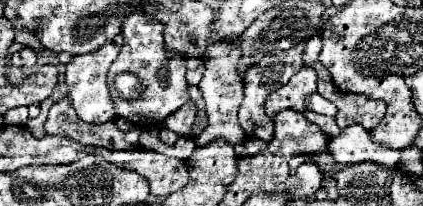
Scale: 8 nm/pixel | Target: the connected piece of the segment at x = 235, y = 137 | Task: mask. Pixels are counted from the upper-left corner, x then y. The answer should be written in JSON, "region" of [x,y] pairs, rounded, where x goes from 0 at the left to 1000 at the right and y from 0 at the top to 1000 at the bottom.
{"region":[[[511,199],[511,209],[492,209],[487,257],[482,257],[482,306],[487,306],[487,345],[478,393],[468,403],[478,471],[487,490],[487,558],[492,558],[492,617],[487,636],[478,636],[468,665],[459,665],[459,694],[468,714],[487,714],[492,694],[511,684],[511,675],[530,675],[534,694],[553,694],[553,704],[577,704],[582,665],[577,636],[563,607],[563,519],[577,481],[577,403],[563,374],[563,296],[567,296],[567,209],[563,199]]]}

